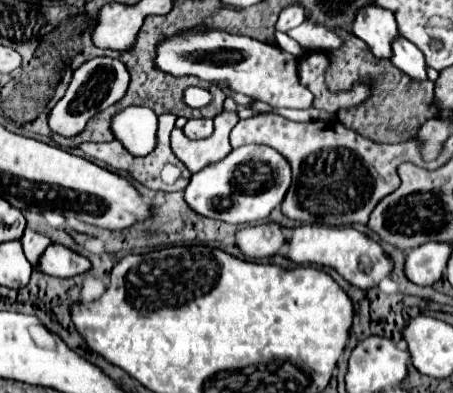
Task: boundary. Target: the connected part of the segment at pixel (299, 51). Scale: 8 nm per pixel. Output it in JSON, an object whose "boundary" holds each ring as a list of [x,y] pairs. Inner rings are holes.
{"boundary":[[[275,31],[275,38],[278,45],[282,49],[285,49],[285,51],[287,51],[288,53],[295,55],[295,57],[303,54],[303,49],[300,47],[300,45],[297,44],[295,40],[293,40],[289,36],[286,36],[285,33]]]}

